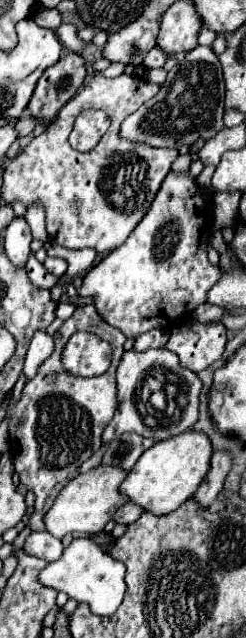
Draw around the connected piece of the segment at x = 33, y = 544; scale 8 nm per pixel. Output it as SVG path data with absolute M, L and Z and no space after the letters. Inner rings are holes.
M31 531L31 535L25 539L23 551L45 561L55 561L63 555L63 543L47 531Z

